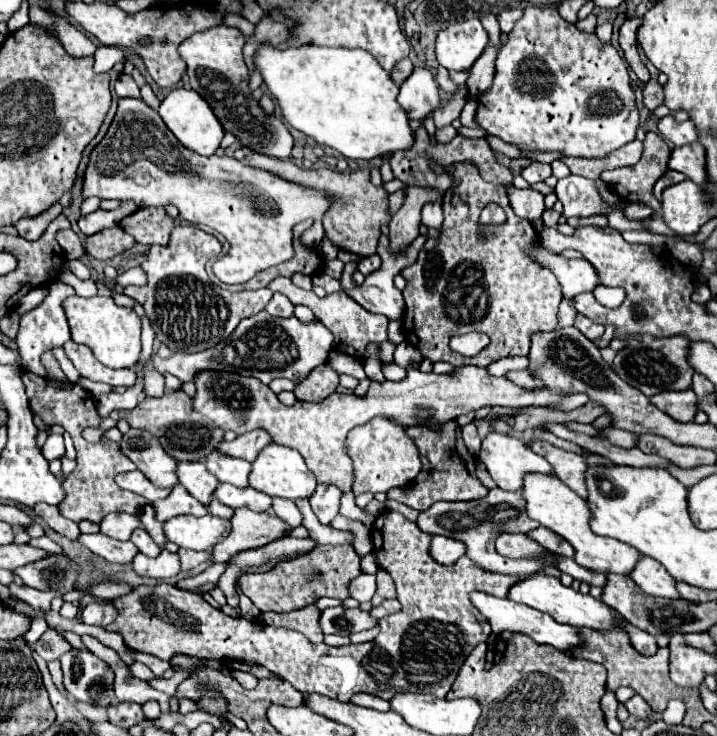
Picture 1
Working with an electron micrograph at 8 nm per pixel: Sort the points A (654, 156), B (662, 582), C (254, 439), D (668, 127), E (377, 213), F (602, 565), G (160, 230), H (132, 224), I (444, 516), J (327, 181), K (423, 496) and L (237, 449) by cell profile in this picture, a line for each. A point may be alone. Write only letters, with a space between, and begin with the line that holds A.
A
B
C L
D
E J
F
G H
I
K

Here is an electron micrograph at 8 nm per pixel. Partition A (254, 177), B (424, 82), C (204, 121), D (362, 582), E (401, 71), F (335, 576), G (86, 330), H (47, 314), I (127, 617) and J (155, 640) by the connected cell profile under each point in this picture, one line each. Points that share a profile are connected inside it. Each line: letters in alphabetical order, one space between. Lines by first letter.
A
B
C
D
E
F
G
H
I J

